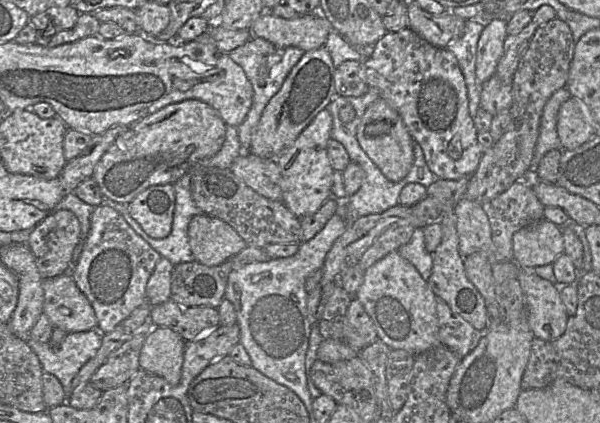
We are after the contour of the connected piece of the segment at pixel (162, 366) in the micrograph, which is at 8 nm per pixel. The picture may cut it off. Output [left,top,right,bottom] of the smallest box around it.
[139,326,186,386]

